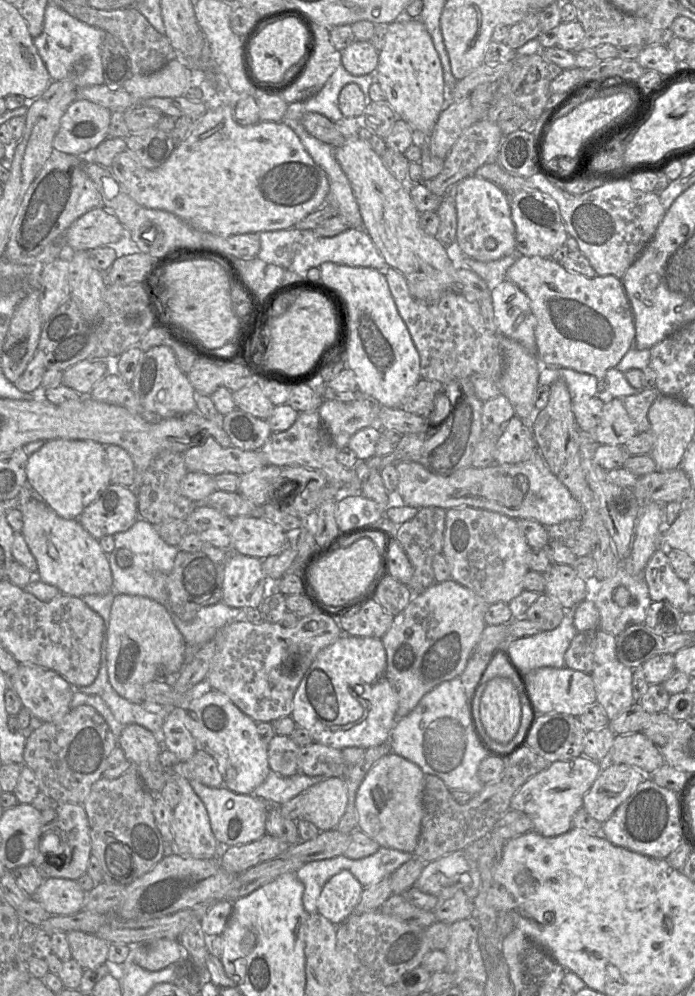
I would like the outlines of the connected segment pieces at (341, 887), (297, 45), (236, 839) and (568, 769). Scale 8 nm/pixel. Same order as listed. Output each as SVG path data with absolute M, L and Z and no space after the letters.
M342 870L324 885L317 902L317 912L335 925L349 918L358 905L364 891L357 878Z
M286 18L262 27L249 47L252 72L260 80L279 80L283 73L303 54L306 40L305 27L295 18Z
M196 780L190 785L204 803L212 832L223 848L249 844L266 834L266 818L271 804L254 795L237 794L224 787L208 787Z
M581 755L571 760L555 761L528 779L513 796L510 808L529 815L533 830L545 837L566 833L572 826L575 812L583 807L584 795L602 771L602 765Z

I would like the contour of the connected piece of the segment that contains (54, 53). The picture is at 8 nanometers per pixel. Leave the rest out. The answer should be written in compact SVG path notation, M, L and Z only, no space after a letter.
M49 2L45 9L43 30L33 38L33 43L52 81L70 78L77 88L82 88L104 84L101 45L106 33L81 22Z

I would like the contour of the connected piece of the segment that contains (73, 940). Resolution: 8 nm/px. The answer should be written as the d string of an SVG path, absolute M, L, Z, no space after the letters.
M82 931L67 933L74 960L83 968L91 969L107 963L109 945L107 941L95 934Z

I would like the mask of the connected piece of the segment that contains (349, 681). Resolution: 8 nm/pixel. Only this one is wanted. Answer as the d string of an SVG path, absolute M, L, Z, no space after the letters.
M343 634L323 649L302 678L293 698L290 717L297 726L305 728L315 743L335 749L370 747L388 743L398 719L398 698L386 678L387 655L381 639L354 637Z

